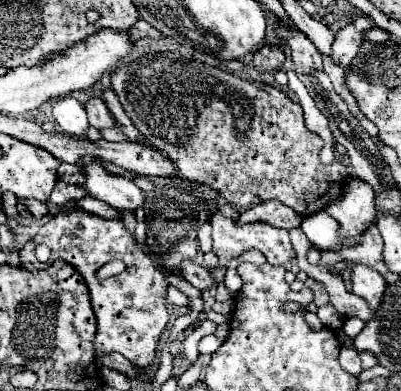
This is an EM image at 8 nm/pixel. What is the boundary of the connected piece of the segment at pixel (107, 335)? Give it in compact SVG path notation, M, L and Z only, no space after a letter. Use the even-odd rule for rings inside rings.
M88 211L58 213L46 225L40 227L32 241L28 241L20 249L20 261L26 271L38 271L48 267L46 263L40 263L36 259L36 245L50 247L52 259L64 259L72 263L86 279L92 297L92 307L98 319L98 333L94 339L96 355L112 351L122 353L130 363L136 365L140 373L146 373L154 365L158 339L170 321L166 303L168 283L164 275L154 267L152 259L138 247L134 237L126 231L124 223L114 219L102 219ZM114 259L124 261L126 269L110 279L98 279L96 271ZM158 321L162 321L162 329L158 327Z

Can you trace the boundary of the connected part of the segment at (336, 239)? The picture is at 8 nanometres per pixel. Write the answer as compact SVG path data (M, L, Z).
M316 213L304 217L302 231L310 239L310 243L320 249L334 249L346 243L346 239L338 233L336 219L332 219L328 213Z

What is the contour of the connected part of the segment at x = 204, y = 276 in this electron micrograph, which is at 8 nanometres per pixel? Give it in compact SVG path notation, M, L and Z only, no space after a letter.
M188 261L188 263L182 263L182 277L186 281L190 281L196 289L200 291L206 291L210 289L210 285L214 283L214 277L210 275L210 271L206 271L204 267L198 265L198 261Z

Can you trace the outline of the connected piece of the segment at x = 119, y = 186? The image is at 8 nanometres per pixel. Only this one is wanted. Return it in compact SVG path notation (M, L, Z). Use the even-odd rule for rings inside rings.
M100 161L84 165L84 171L90 197L100 199L120 211L136 211L144 205L146 193L138 189L134 181L108 173Z

